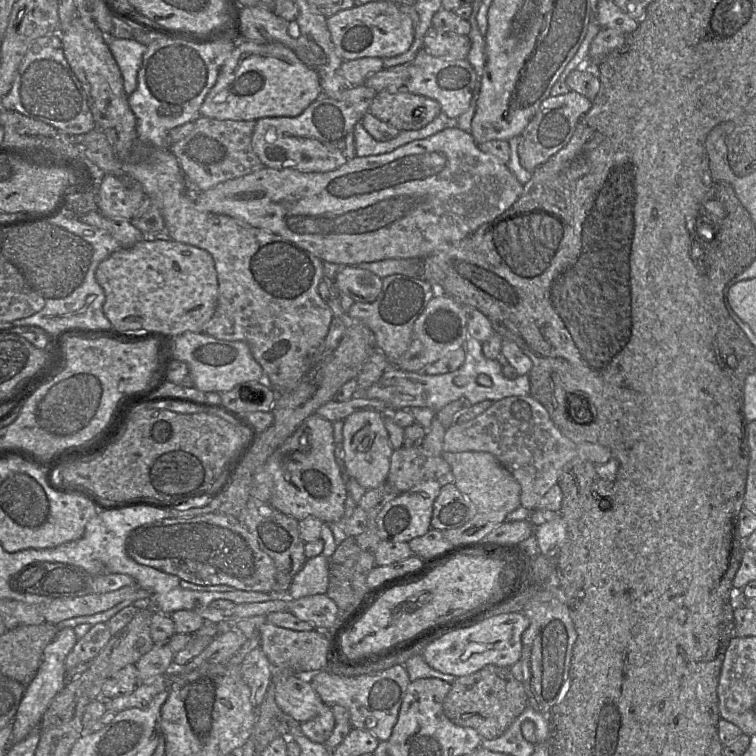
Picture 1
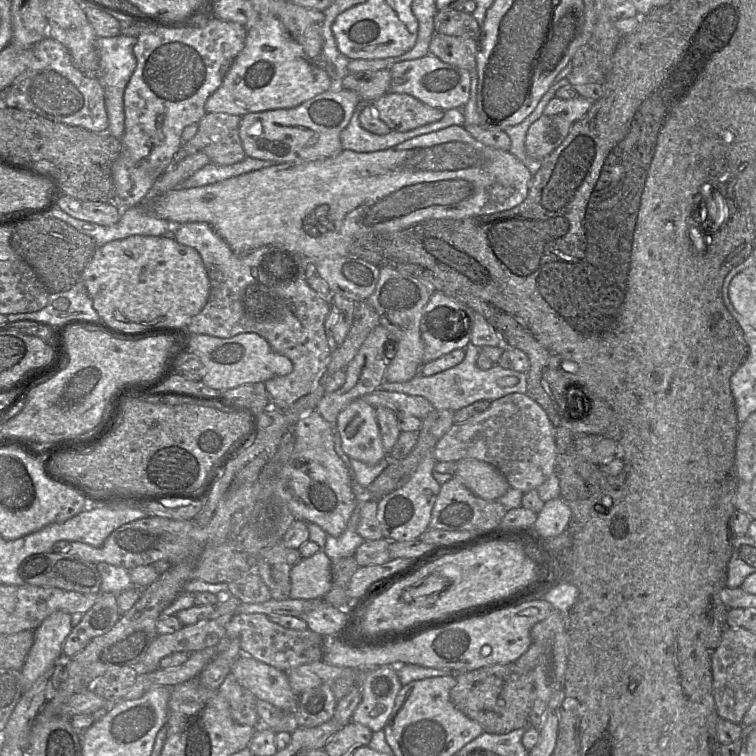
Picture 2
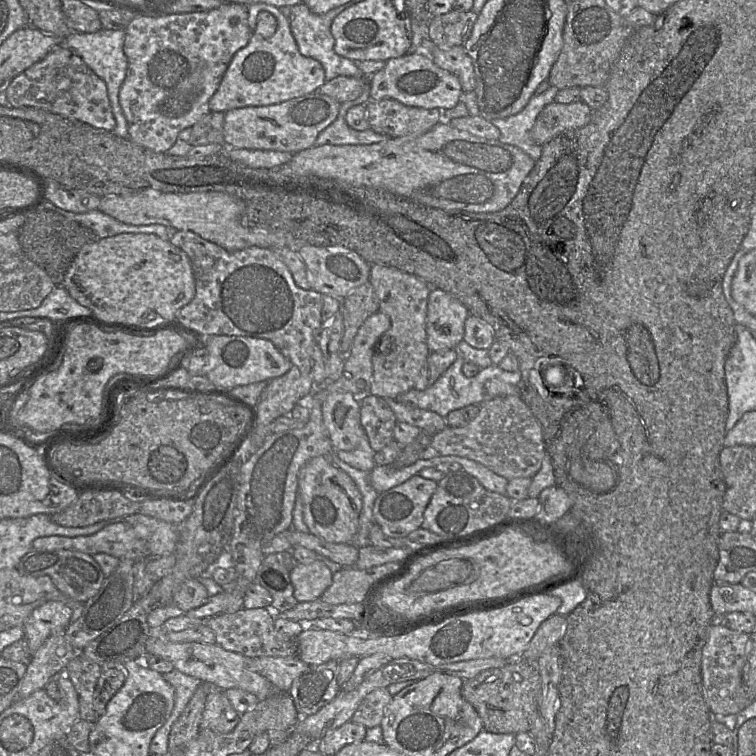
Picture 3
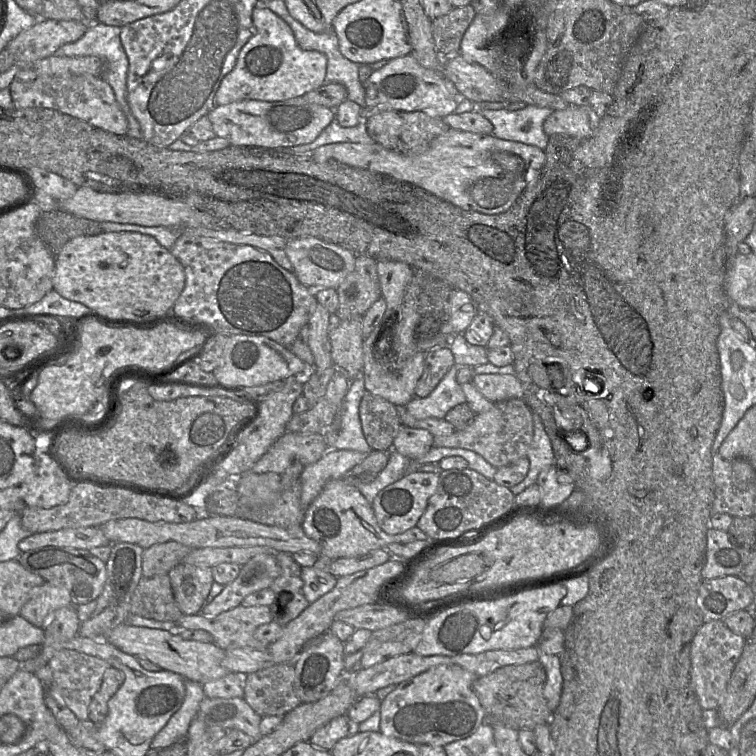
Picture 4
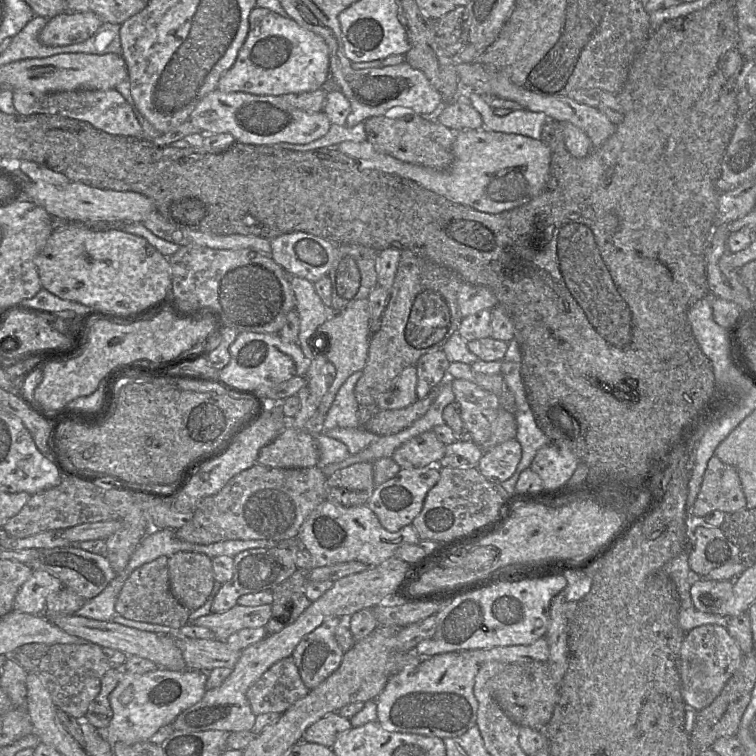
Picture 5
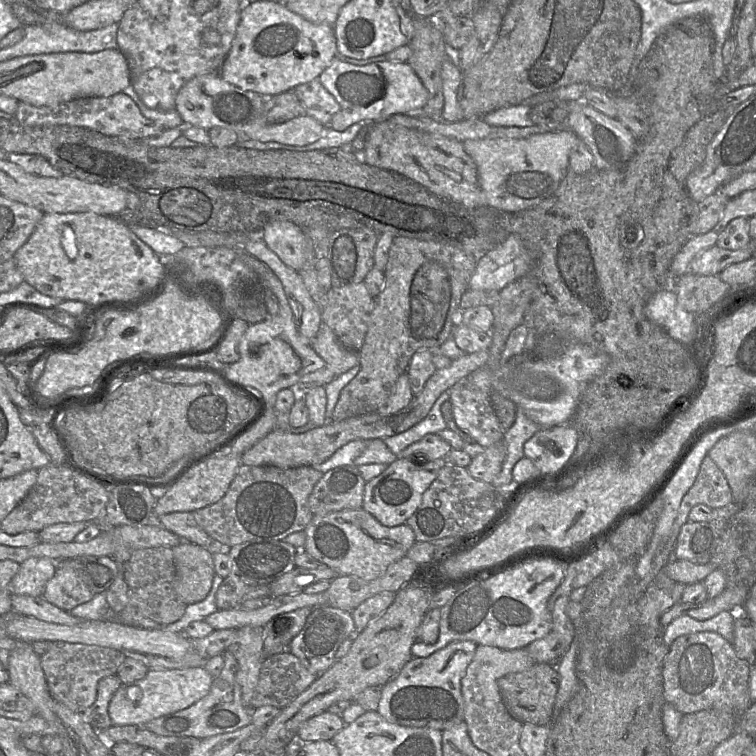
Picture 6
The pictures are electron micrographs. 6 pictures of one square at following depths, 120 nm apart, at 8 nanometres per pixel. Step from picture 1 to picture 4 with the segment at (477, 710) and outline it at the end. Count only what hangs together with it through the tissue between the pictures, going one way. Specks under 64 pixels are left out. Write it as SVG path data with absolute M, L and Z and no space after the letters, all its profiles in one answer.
M540 661L522 665L509 665L477 677L473 689L486 712L486 722L501 723L516 730L529 729L550 724L553 711L544 696L547 680L545 668Z

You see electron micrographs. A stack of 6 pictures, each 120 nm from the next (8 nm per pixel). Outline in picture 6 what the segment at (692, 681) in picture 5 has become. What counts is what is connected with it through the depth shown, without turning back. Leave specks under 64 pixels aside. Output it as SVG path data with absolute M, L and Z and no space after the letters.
M704 631L676 638L670 645L663 662L663 694L665 703L671 704L682 714L702 710L724 710L733 713L737 719L753 702L749 693L749 672L751 666L740 659L732 643L716 632Z

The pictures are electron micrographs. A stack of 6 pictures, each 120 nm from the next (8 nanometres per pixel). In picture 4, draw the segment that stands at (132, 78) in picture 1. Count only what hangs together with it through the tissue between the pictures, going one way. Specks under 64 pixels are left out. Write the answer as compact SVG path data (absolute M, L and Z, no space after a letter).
M100 22L90 23L88 24L86 32L80 39L63 45L50 56L96 56L103 59L107 63L107 67L101 77L113 89L115 98L128 120L128 132L126 135L132 138L139 138L139 132L134 120L136 117L133 115L127 100L128 58L121 44L120 34L121 27L119 26L106 25Z

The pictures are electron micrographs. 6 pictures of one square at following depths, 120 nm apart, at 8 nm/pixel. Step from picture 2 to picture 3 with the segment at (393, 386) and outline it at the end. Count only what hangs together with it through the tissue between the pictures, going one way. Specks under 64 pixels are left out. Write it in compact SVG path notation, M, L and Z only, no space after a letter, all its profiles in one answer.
M457 355L454 363L437 379L437 381L426 390L411 389L406 393L399 395L396 399L399 402L408 404L423 410L428 410L446 417L451 411L458 410L465 406L476 404L480 405L486 400L484 384L490 379L499 379L511 385L518 385L521 380L521 374L518 371L508 372L497 365L488 366L479 371L473 377L466 377L462 372L465 361L461 355Z

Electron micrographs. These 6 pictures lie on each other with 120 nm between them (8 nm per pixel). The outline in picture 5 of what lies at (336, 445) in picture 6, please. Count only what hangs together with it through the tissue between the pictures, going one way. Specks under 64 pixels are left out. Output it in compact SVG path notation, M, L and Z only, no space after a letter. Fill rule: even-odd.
M438 387L433 388L425 398L417 399L407 407L396 410L380 410L361 428L379 436L398 433L421 418L437 395ZM287 426L277 438L261 449L257 464L273 468L308 468L317 466L319 459L320 451L314 437L306 430Z

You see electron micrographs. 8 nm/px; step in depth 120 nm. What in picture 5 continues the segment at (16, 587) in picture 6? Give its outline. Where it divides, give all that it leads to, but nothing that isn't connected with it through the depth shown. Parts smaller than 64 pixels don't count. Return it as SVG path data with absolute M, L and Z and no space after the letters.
M35 570L17 592L13 610L32 615L43 615L46 599L63 587L58 578L45 571Z

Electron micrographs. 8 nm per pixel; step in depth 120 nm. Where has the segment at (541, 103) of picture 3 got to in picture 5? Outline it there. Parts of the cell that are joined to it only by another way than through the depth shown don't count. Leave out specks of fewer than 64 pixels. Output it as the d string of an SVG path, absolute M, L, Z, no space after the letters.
M469 92L470 105L481 115L483 127L486 130L519 134L534 139L541 139L544 122L549 118L543 112L534 112L527 109L512 110L509 114L499 116L488 105L488 98Z

